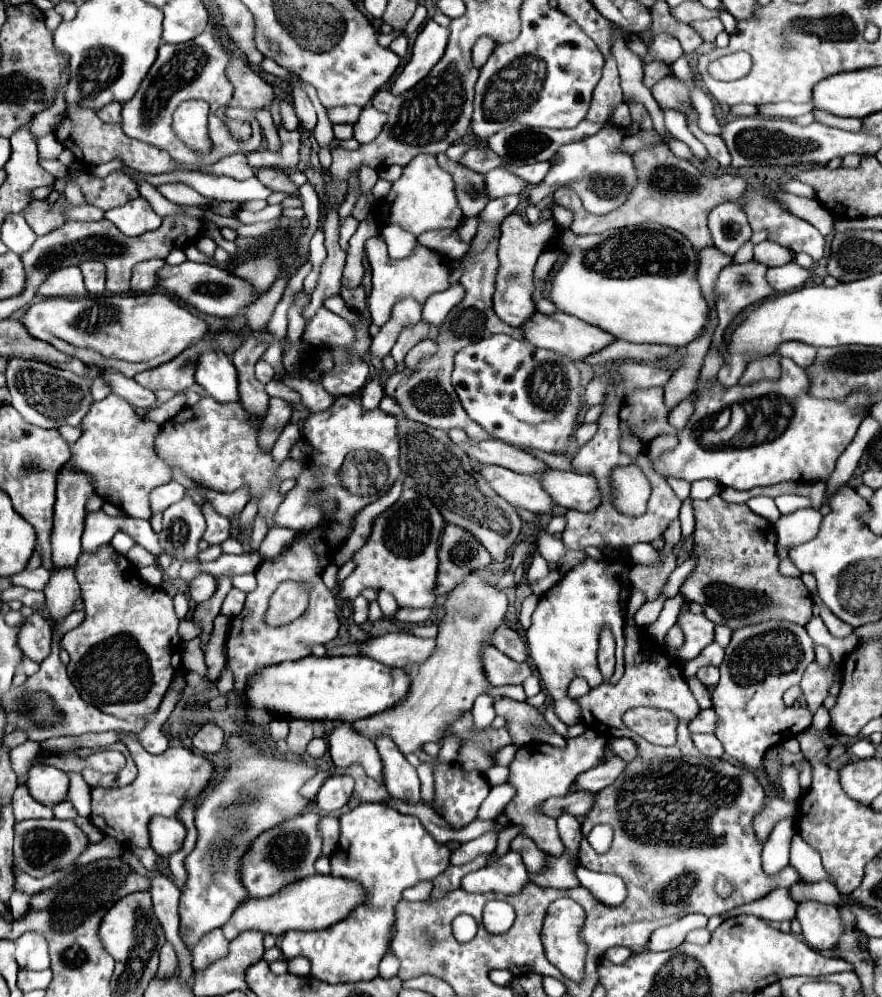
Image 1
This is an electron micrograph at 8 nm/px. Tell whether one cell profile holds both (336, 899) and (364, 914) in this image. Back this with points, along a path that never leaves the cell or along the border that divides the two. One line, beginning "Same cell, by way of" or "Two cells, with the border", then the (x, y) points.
Two cells, with the border (292, 931), (326, 929), (342, 921), (353, 909), (356, 909), (365, 902), (366, 895), (360, 883), (333, 877), (330, 874)

